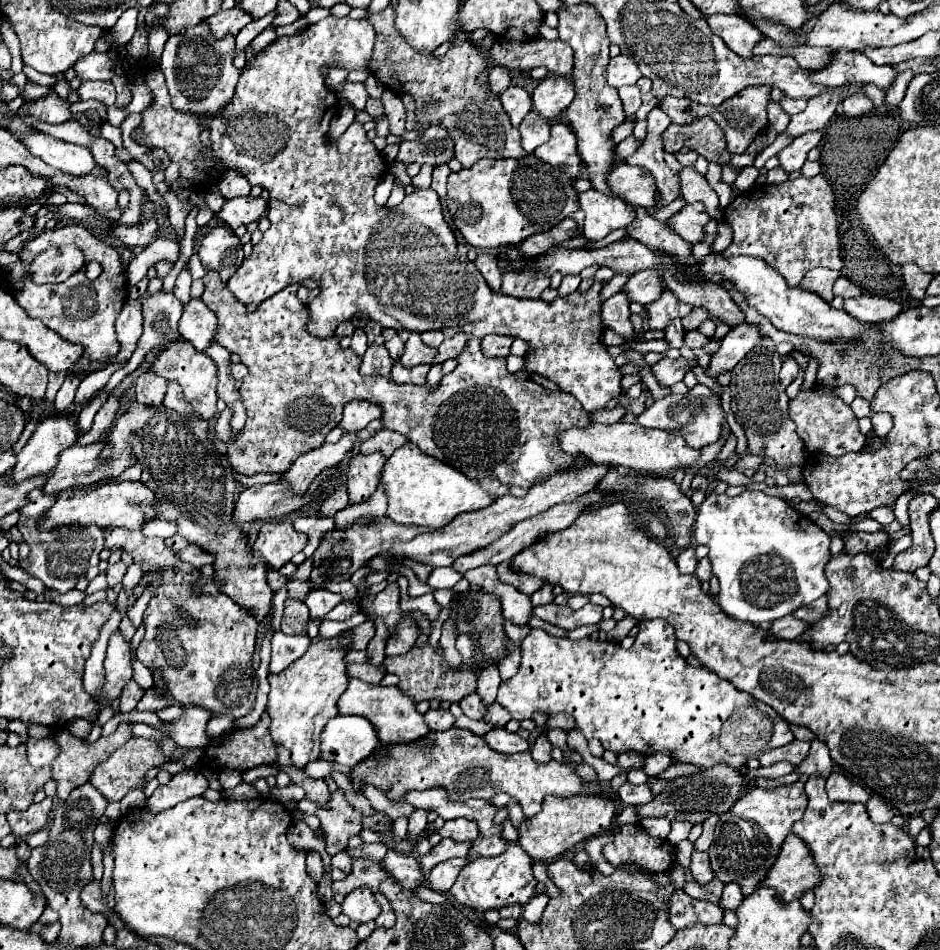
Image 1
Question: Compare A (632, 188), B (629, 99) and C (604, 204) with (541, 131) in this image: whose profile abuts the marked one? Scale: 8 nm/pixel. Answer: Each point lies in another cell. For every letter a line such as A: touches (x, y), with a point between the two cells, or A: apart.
A: apart
B: apart
C: apart

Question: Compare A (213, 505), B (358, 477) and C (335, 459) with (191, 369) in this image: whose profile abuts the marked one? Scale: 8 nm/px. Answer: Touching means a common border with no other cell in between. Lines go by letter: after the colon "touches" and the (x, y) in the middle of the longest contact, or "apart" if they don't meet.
A: touches (203, 419)
B: apart
C: apart

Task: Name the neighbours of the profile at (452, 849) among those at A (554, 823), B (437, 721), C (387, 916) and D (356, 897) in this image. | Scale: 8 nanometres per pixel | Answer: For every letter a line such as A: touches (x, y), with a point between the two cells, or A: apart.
A: apart
B: apart
C: apart
D: apart

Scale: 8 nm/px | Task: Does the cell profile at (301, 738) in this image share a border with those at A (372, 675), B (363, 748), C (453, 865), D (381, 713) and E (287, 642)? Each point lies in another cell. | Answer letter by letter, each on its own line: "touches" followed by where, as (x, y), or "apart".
A: touches (347, 671)
B: touches (322, 732)
C: apart
D: touches (341, 695)
E: touches (295, 659)

